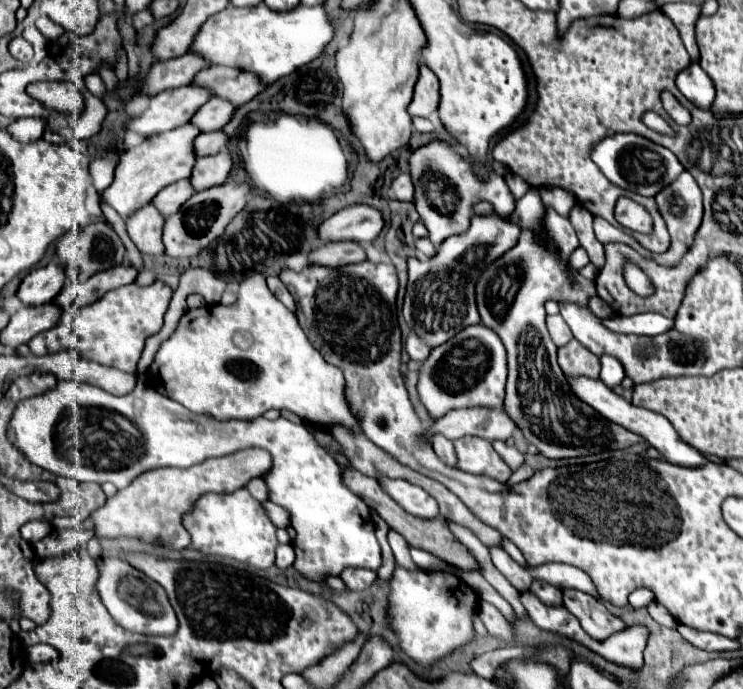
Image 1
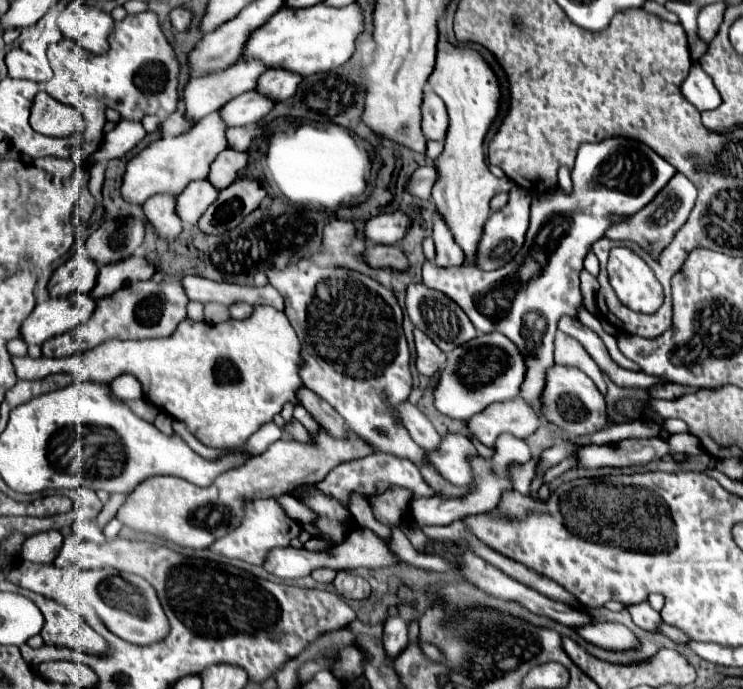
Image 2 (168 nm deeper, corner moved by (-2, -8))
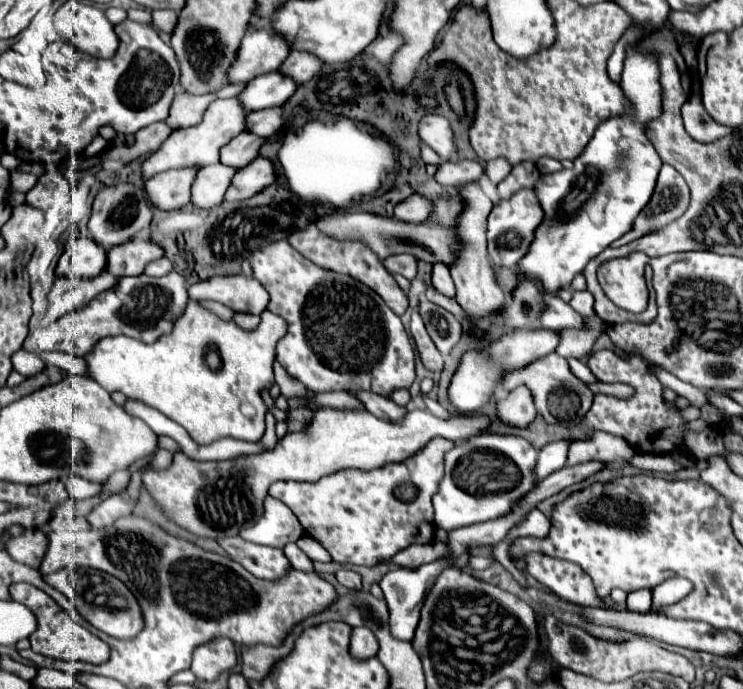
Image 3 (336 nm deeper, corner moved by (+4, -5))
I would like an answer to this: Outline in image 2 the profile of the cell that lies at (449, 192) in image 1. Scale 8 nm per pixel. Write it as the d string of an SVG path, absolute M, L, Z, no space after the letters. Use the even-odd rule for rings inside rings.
M435 213L433 215L433 241L435 241L435 249L437 249L437 257L435 257L435 263L441 265L441 267L447 267L447 265L463 265L465 261L465 253L463 249L457 245L449 225L445 223L445 219Z

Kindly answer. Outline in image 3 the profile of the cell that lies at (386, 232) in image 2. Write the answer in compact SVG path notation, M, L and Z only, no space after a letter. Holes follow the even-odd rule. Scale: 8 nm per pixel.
M413 194L411 198L407 198L405 202L397 204L395 208L395 218L403 220L403 222L423 222L431 216L435 204L419 194Z

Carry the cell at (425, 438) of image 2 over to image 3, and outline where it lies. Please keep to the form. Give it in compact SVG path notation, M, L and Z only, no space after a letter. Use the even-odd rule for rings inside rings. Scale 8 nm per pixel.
M351 392L367 412L371 412L373 416L377 418L383 418L383 420L395 420L395 418L403 418L403 414L407 414L405 408L397 406L393 400L387 400L375 392Z

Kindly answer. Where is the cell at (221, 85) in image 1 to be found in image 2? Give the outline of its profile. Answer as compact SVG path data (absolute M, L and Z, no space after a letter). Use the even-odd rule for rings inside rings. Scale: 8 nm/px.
M267 69L257 79L255 91L269 97L271 101L285 101L295 93L299 81L301 77L297 73L289 73L283 69Z

